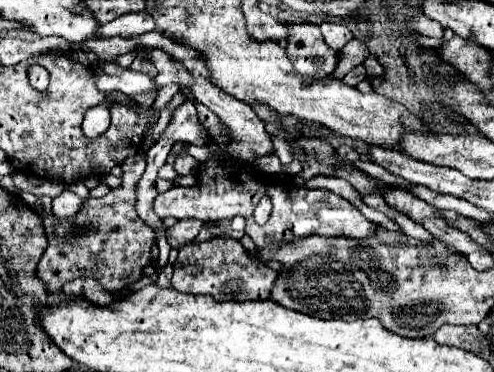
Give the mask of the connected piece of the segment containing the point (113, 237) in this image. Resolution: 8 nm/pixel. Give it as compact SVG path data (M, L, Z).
M127 157L123 161L123 183L101 199L85 199L81 213L73 221L37 211L49 239L49 247L37 265L37 277L45 283L47 293L59 293L61 285L77 277L93 277L107 293L117 293L143 277L143 267L153 263L151 245L155 243L153 229L135 211L135 185L143 171L145 159Z

